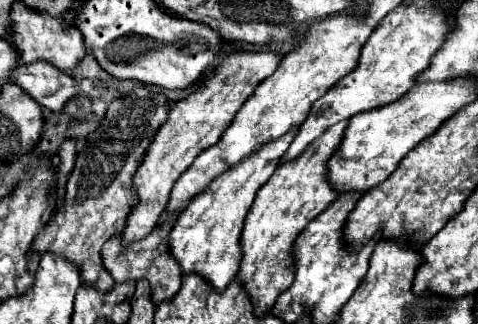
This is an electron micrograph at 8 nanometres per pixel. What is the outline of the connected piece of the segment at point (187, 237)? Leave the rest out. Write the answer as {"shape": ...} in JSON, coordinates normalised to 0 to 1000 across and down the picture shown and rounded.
{"shape":[[[626,386],[609,392],[592,423],[550,448],[542,466],[525,472],[504,503],[467,528],[462,546],[454,546],[446,571],[429,583],[429,596],[416,596],[387,639],[354,731],[358,787],[379,812],[383,843],[412,843],[429,855],[450,892],[471,892],[471,880],[479,880],[479,867],[500,836],[500,812],[508,793],[504,713],[513,664],[521,657],[546,571],[554,571],[554,559],[575,534],[592,472],[605,460],[621,404]]]}

